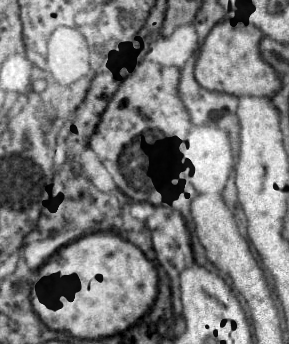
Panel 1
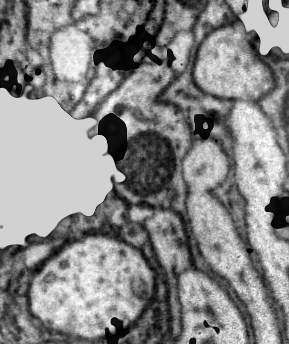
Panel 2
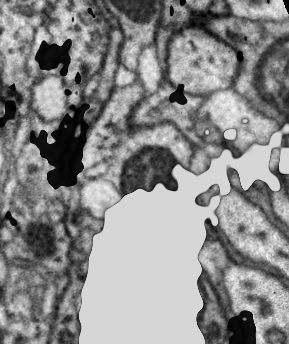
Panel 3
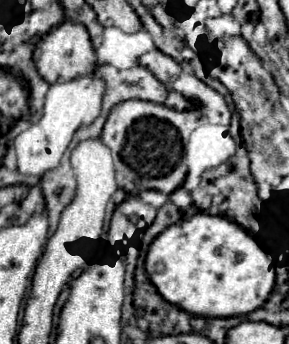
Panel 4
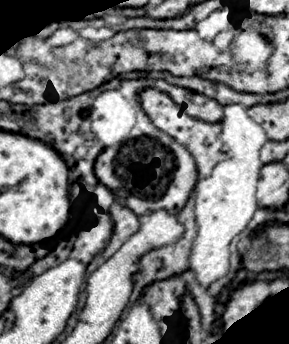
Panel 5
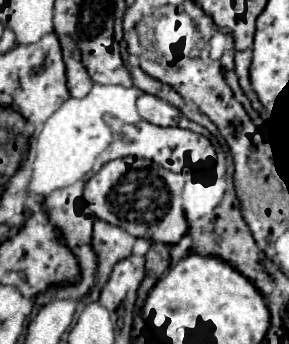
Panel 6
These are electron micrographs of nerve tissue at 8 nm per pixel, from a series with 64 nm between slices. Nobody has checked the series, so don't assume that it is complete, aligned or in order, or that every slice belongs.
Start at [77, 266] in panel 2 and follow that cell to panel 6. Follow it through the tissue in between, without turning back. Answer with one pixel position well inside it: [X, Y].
[203, 307]

